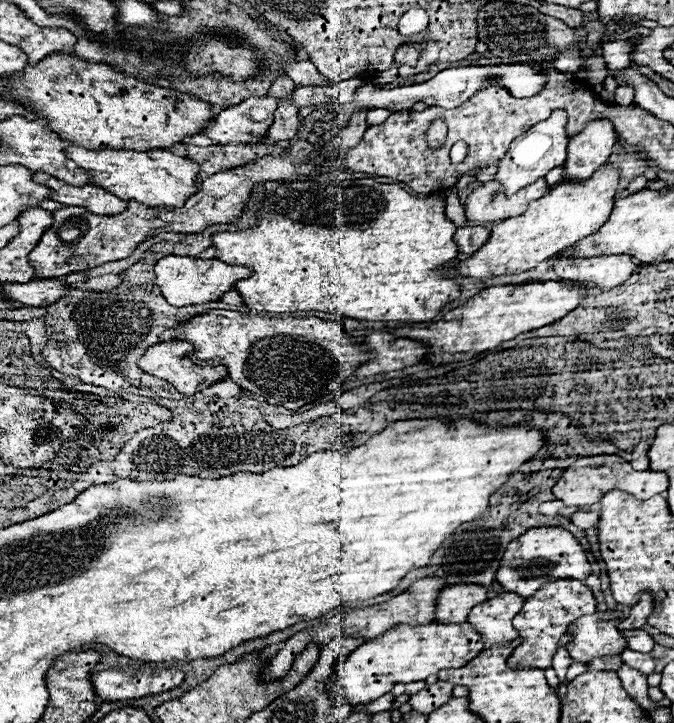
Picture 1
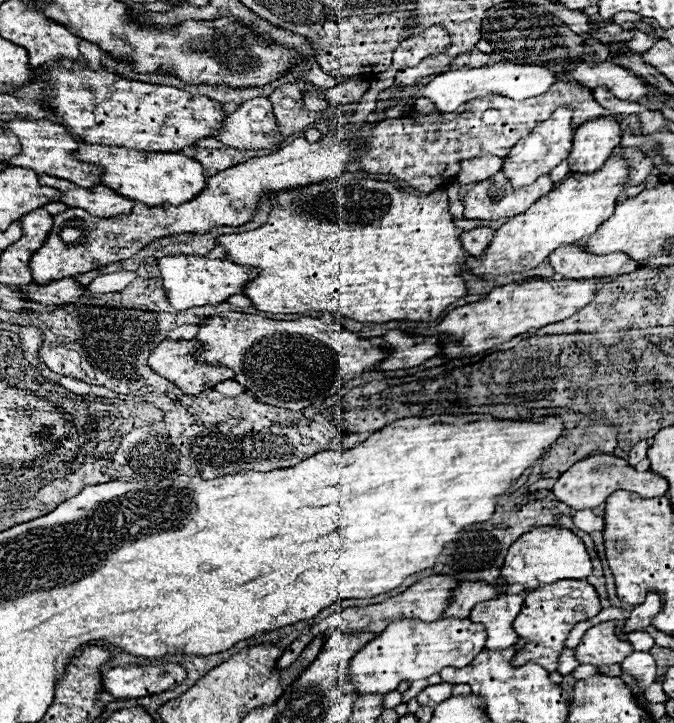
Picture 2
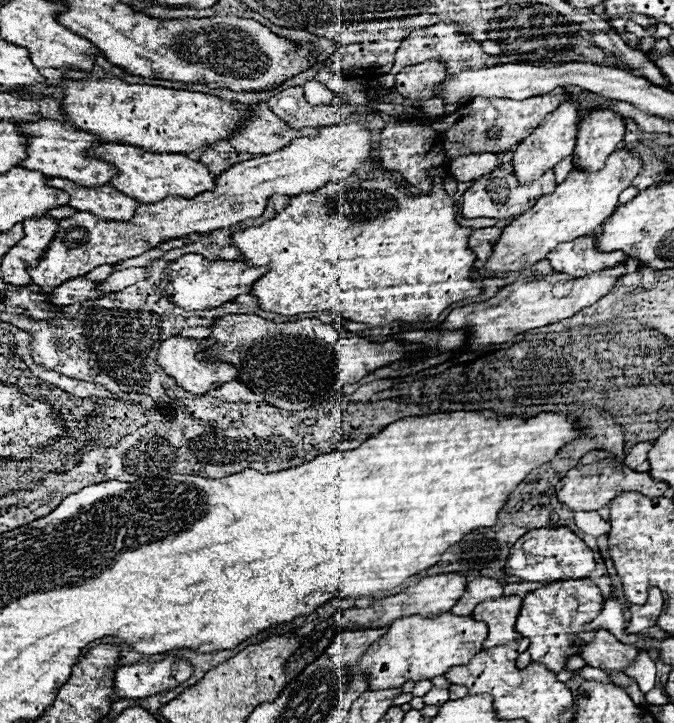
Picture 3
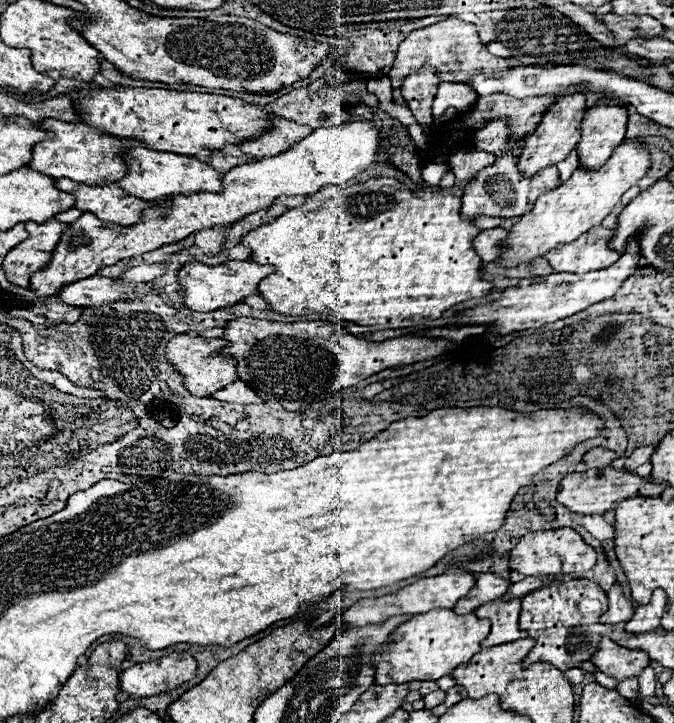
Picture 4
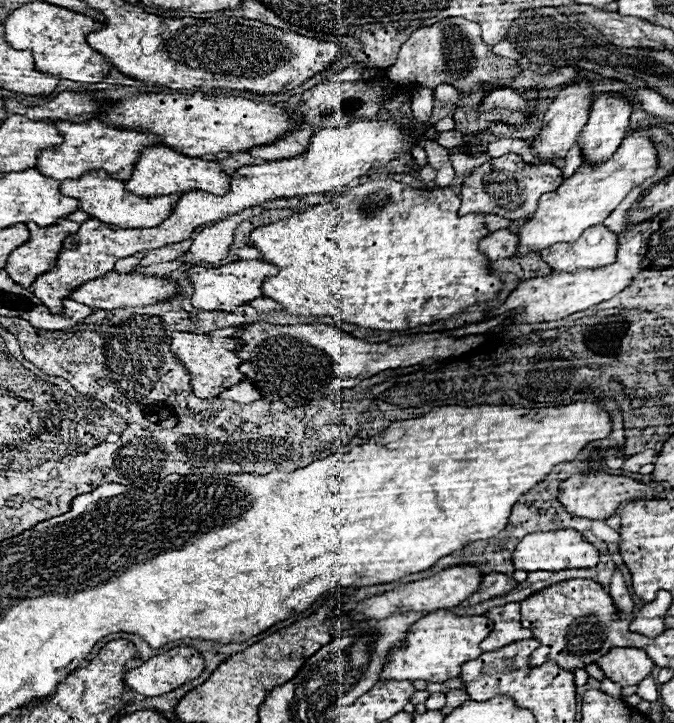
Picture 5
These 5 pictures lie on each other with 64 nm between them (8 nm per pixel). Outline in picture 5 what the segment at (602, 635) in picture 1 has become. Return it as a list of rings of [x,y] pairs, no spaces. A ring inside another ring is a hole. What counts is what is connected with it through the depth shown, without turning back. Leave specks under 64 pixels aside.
[[[610,648],[610,652],[604,654],[596,664],[620,686],[640,684],[654,668],[654,662],[644,650],[638,648]]]

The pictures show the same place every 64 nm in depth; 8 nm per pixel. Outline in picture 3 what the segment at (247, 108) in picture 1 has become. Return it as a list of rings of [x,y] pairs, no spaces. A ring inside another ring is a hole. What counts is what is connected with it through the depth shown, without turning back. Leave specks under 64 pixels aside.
[[[258,102],[248,106],[242,122],[226,138],[226,142],[238,152],[262,154],[274,152],[274,148],[282,148],[282,144],[290,144],[294,136],[302,136],[302,130],[288,128],[288,124],[270,112],[266,102]]]

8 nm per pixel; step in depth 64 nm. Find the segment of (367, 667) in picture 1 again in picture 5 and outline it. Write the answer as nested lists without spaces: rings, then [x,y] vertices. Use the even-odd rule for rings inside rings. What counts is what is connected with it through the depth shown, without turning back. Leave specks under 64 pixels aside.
[[[438,610],[422,616],[406,632],[406,644],[394,648],[380,672],[380,680],[426,680],[446,682],[460,676],[460,666],[482,654],[480,642],[490,634],[492,620],[486,616],[456,616],[450,610]]]

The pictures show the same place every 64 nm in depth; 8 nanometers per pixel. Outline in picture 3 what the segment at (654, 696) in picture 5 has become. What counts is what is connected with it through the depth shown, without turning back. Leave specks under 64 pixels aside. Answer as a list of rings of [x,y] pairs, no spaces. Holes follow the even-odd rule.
[[[640,652],[630,666],[624,670],[630,678],[634,678],[640,686],[642,692],[648,692],[650,688],[654,688],[656,684],[656,664],[654,660],[648,656],[648,652]]]

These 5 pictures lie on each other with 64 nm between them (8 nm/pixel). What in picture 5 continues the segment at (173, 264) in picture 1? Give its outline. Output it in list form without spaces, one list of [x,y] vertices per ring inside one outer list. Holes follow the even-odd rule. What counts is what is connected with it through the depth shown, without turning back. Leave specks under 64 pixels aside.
[[[236,260],[220,268],[204,268],[204,266],[192,266],[188,272],[188,280],[194,288],[192,294],[192,306],[200,310],[224,310],[232,312],[238,308],[238,304],[246,304],[254,298],[262,296],[260,284],[268,276],[278,274],[278,268],[272,264],[266,264],[262,260]]]

